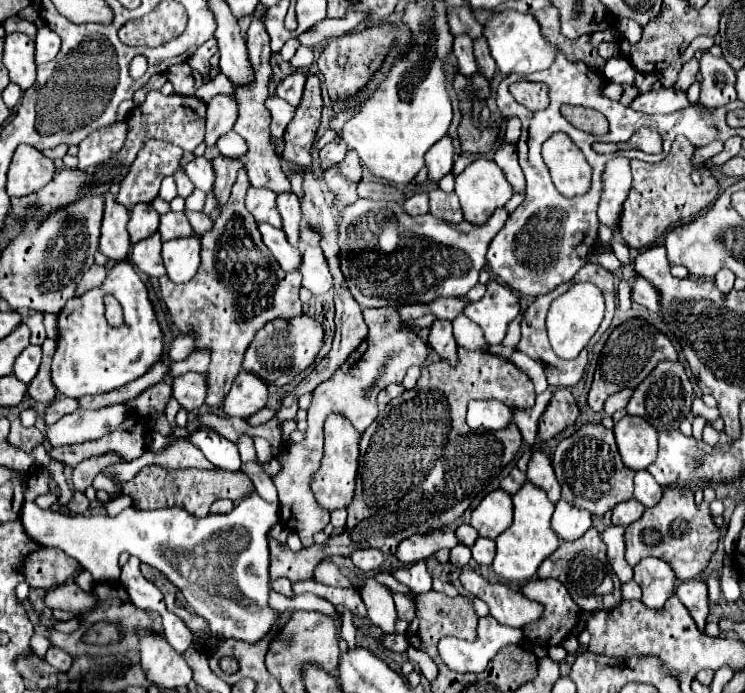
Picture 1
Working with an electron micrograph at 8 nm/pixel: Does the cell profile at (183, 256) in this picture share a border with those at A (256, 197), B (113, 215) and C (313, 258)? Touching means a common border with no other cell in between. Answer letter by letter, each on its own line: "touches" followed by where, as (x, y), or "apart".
A: apart
B: apart
C: apart

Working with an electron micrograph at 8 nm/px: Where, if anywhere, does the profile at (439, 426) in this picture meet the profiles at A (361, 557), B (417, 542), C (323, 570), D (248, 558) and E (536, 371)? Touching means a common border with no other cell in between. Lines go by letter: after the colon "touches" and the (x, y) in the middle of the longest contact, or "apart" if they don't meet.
A: touches (369, 547)
B: touches (420, 533)
C: touches (317, 565)
D: touches (269, 560)
E: touches (524, 373)

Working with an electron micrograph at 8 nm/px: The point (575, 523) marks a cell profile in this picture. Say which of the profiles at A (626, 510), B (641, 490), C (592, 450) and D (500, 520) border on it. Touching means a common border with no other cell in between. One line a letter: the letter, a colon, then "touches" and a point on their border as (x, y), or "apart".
A: apart
B: apart
C: touches (576, 506)
D: apart

